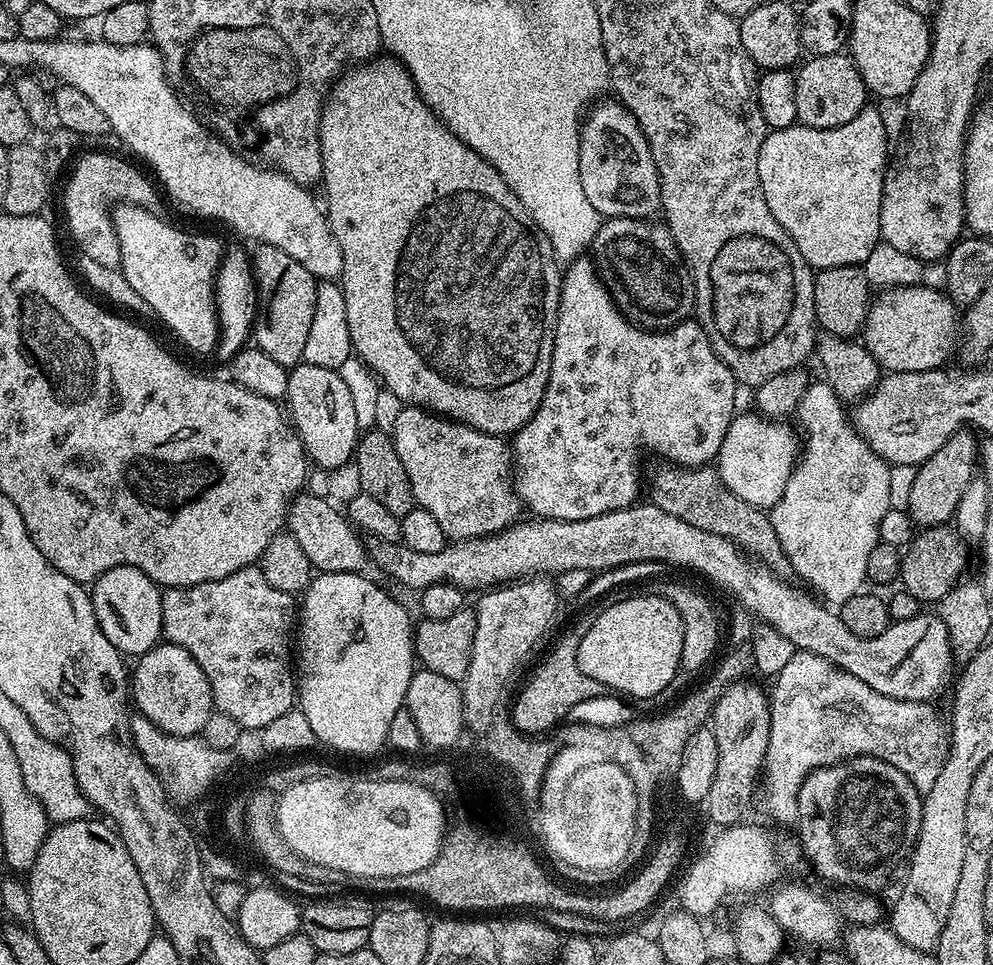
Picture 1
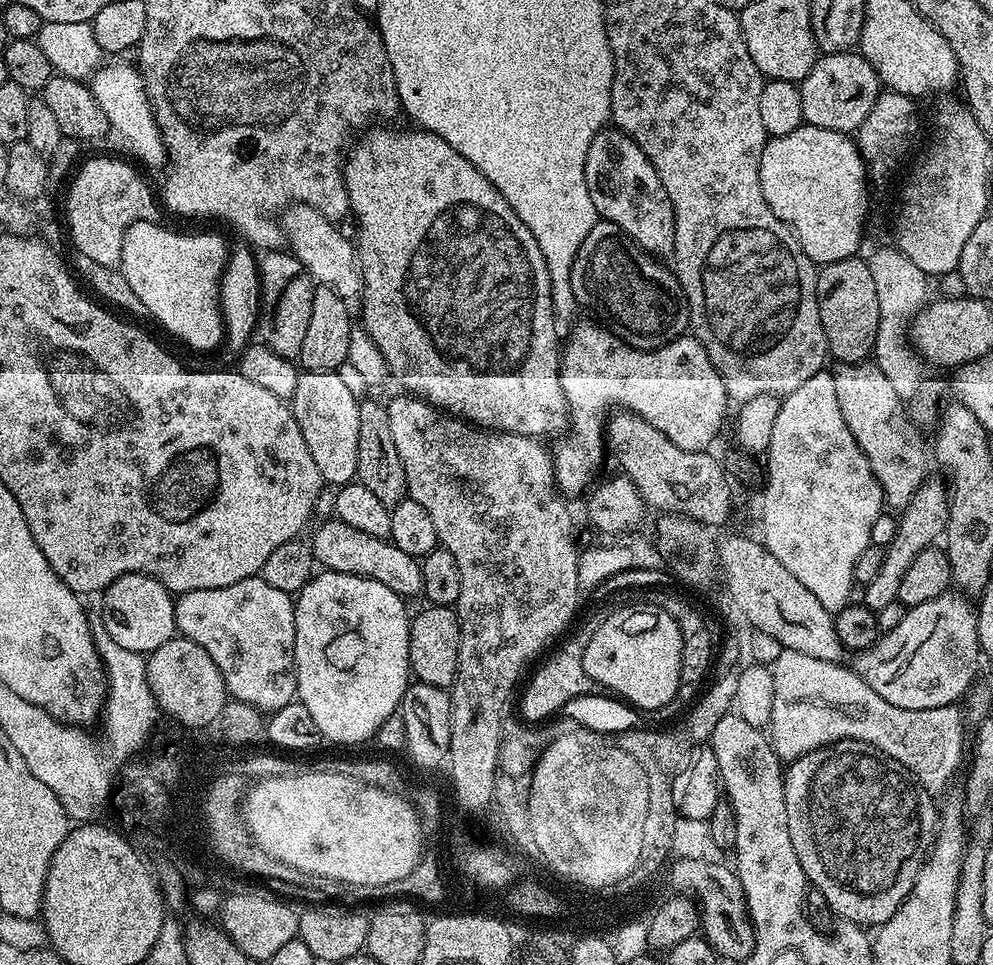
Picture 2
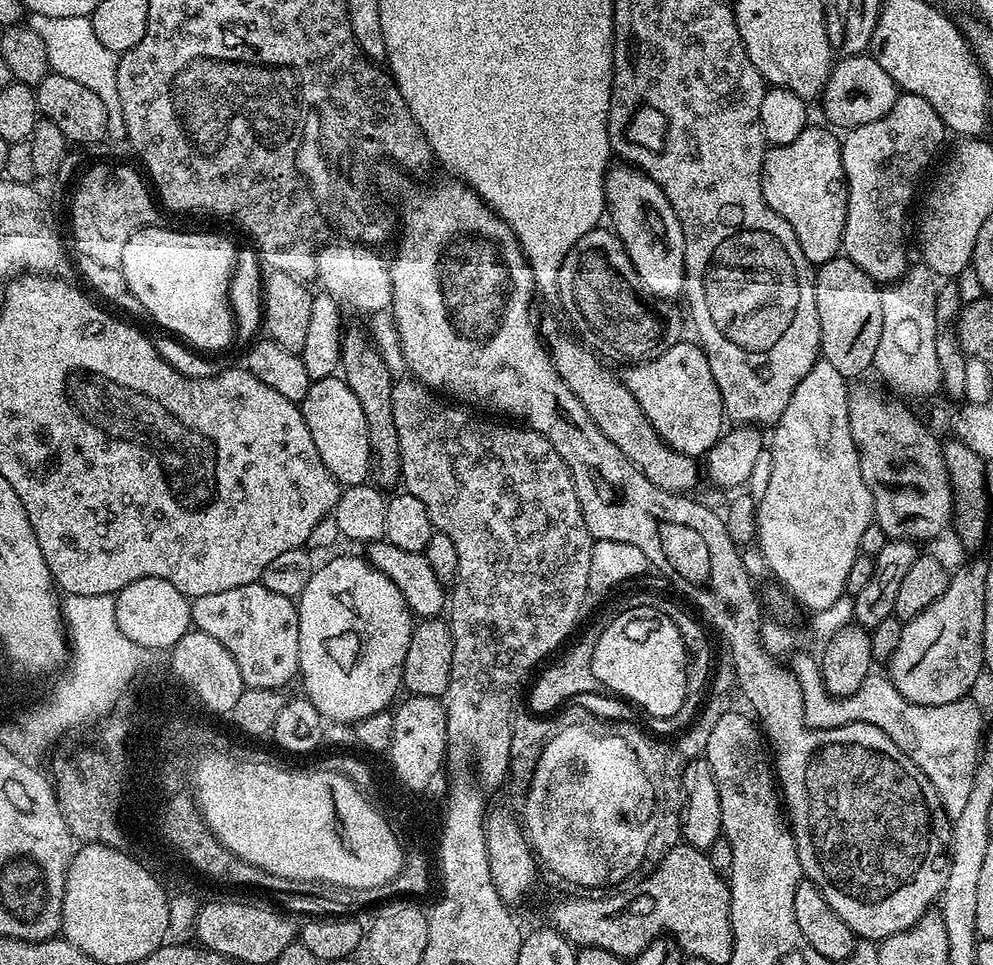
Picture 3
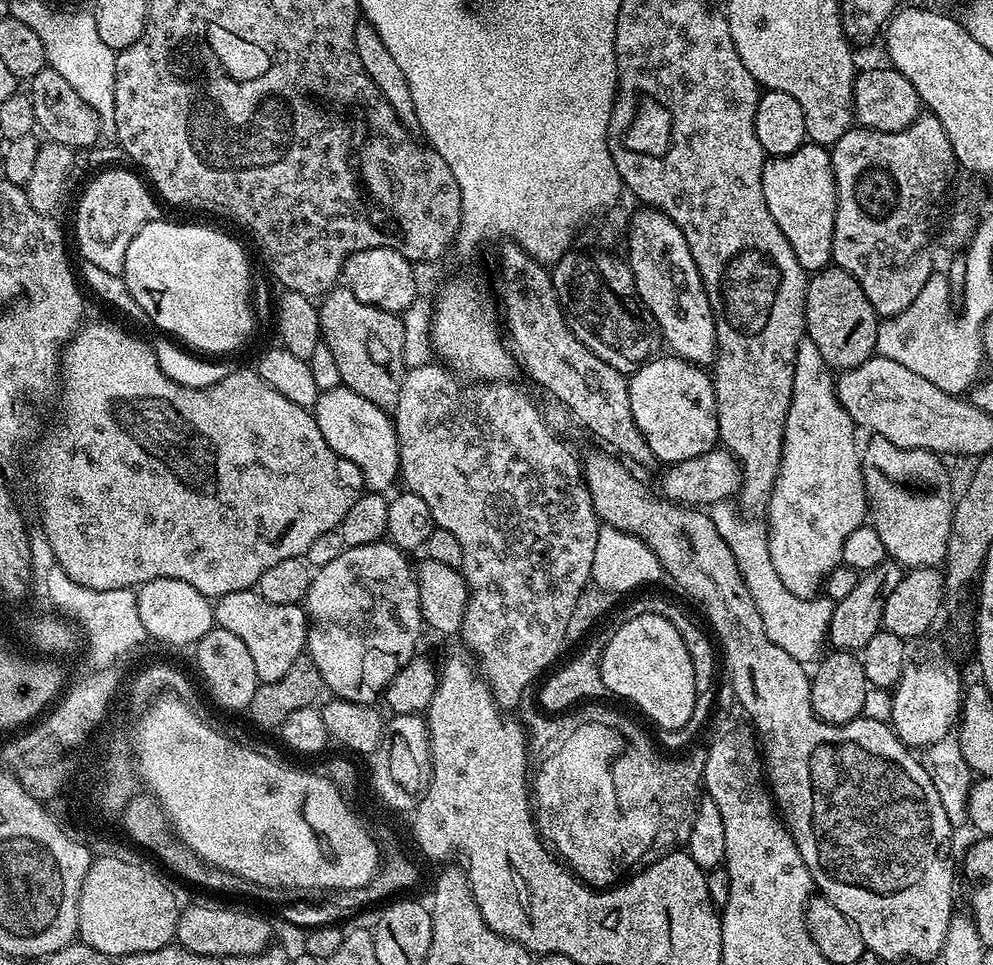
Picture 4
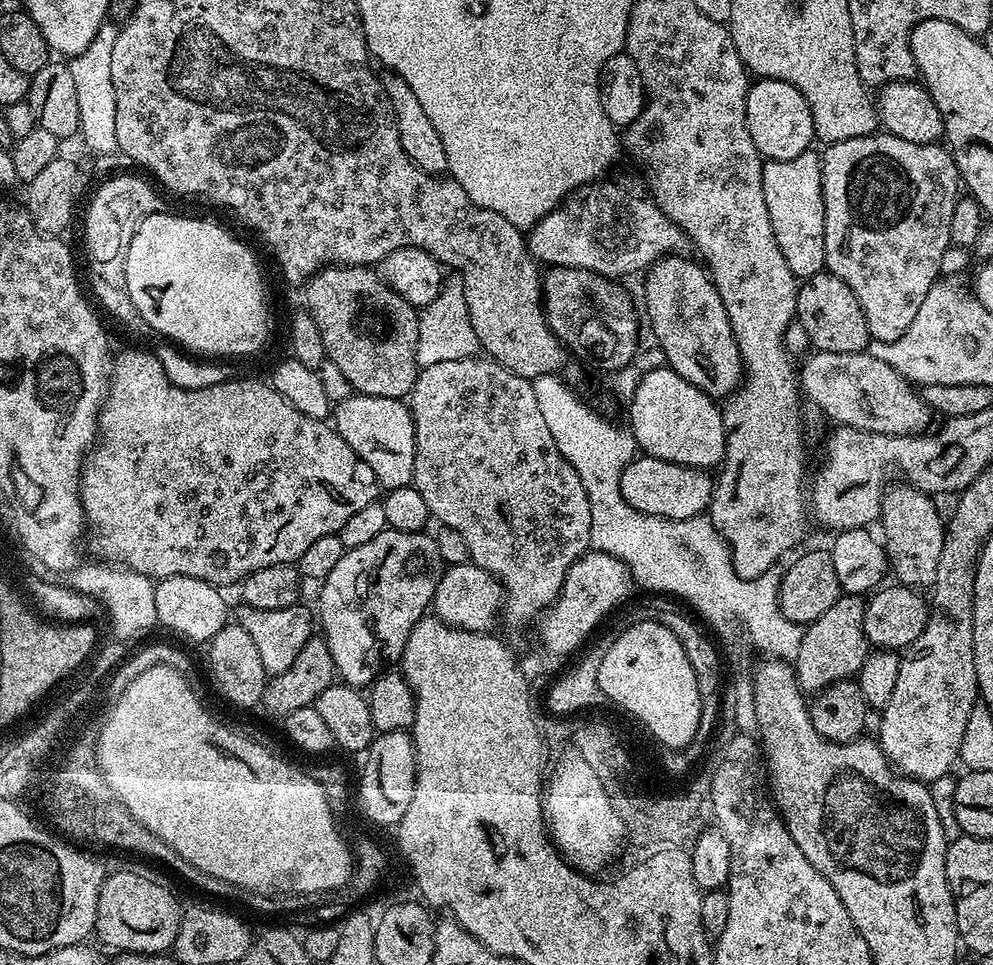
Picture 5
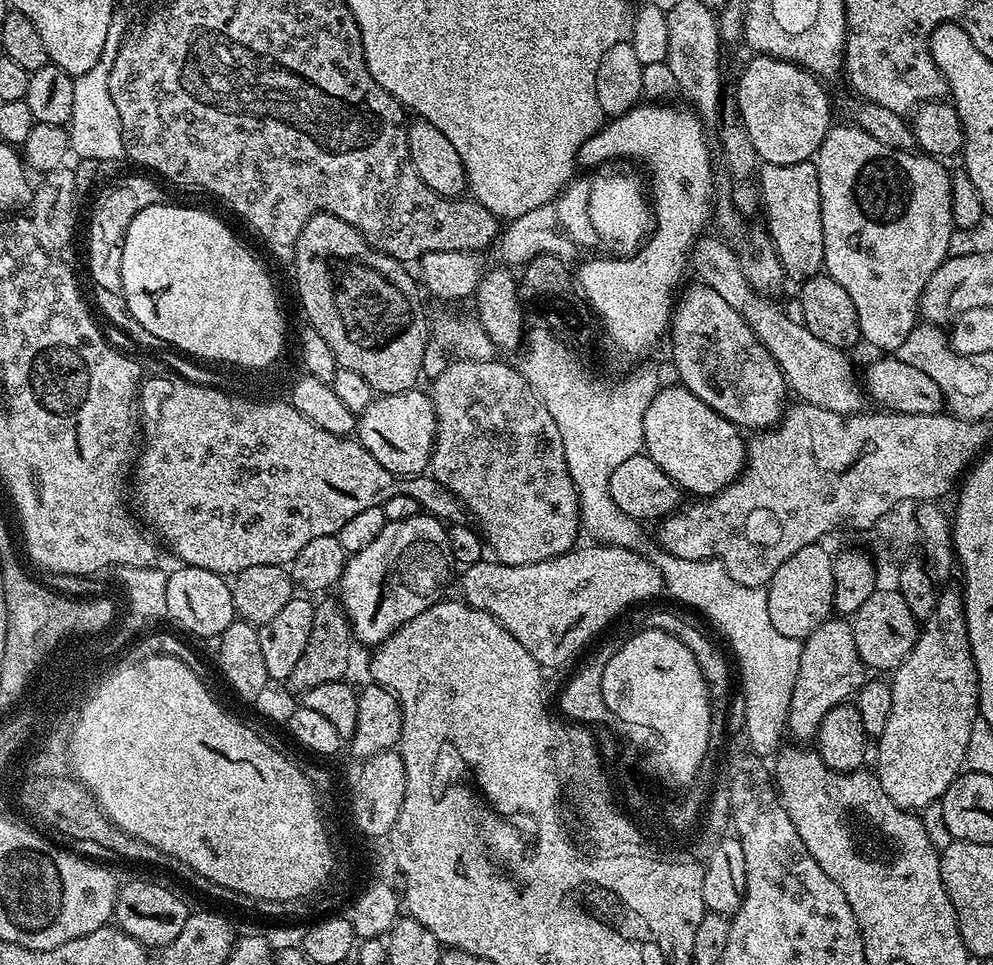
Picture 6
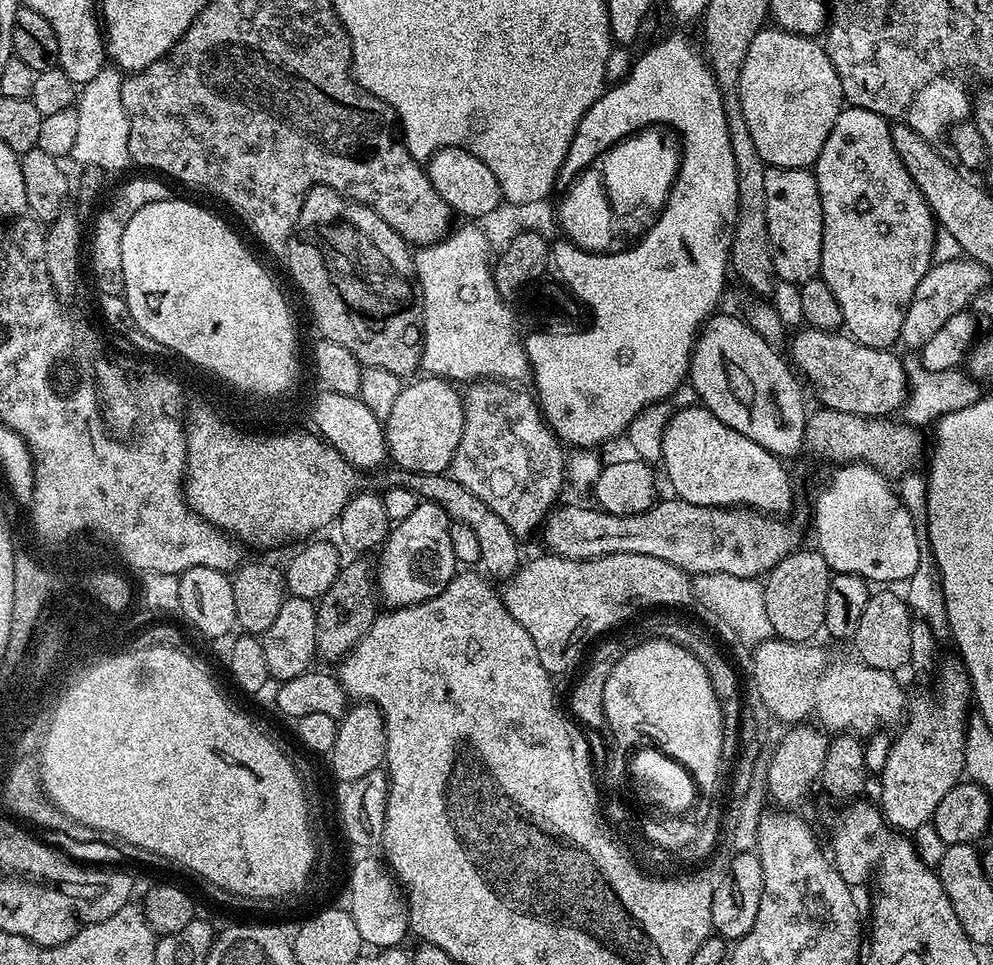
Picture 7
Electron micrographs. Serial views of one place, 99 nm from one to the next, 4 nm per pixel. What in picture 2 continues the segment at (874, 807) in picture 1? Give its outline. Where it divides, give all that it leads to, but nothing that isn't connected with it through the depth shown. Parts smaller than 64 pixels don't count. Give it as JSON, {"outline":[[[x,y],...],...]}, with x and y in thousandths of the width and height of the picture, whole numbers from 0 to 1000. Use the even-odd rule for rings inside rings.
{"outline":[[[846,767],[842,771],[833,771],[831,775],[820,777],[808,785],[797,789],[790,801],[790,822],[792,823],[792,856],[796,856],[796,873],[800,873],[800,885],[804,885],[804,893],[812,906],[815,917],[830,927],[830,933],[843,945],[846,953],[855,953],[857,958],[867,960],[885,960],[908,939],[908,935],[920,922],[924,906],[928,902],[936,883],[939,882],[943,859],[945,857],[945,833],[942,833],[940,822],[935,821],[922,809],[922,804],[908,794],[900,784],[893,783],[879,771],[867,767]]]}

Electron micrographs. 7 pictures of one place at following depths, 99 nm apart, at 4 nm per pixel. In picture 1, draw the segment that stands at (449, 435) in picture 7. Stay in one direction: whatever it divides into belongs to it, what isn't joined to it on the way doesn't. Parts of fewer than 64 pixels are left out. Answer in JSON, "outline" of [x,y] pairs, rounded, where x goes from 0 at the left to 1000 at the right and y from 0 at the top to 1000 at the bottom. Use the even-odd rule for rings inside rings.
{"outline":[[[305,375],[293,382],[290,387],[288,427],[293,442],[297,444],[311,478],[317,484],[333,487],[355,476],[365,446],[361,441],[361,433],[356,433],[356,416],[352,412],[352,403],[348,396],[344,396],[339,382]]]}

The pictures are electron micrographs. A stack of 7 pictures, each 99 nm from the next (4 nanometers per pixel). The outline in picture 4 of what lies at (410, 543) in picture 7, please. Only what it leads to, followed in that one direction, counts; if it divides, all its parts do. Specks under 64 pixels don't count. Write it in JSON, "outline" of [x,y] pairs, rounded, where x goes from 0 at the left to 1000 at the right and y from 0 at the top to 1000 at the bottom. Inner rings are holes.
{"outline":[[[384,562],[347,568],[336,581],[317,590],[308,623],[308,679],[316,682],[327,714],[337,724],[378,731],[386,722],[397,698],[401,698],[401,694],[420,679],[419,666],[423,663],[423,651],[426,652],[428,646],[423,635],[419,589],[411,580],[414,579],[395,563]]]}

